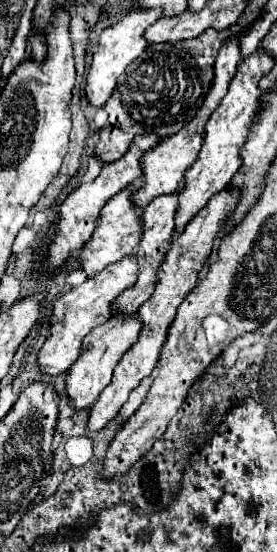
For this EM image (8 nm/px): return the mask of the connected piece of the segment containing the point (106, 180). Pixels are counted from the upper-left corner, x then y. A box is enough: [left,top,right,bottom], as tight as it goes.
[44,133,162,271]

